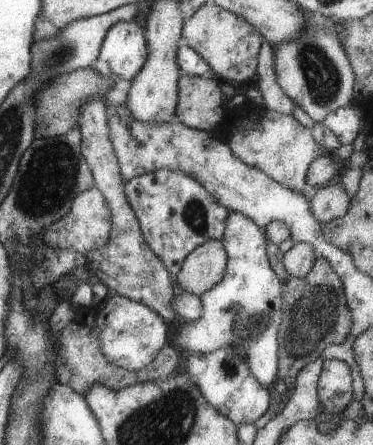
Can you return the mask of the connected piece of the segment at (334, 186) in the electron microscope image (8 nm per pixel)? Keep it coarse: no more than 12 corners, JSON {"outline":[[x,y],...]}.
{"outline":[[337,179],[310,192],[311,212],[323,224],[351,202]]}

